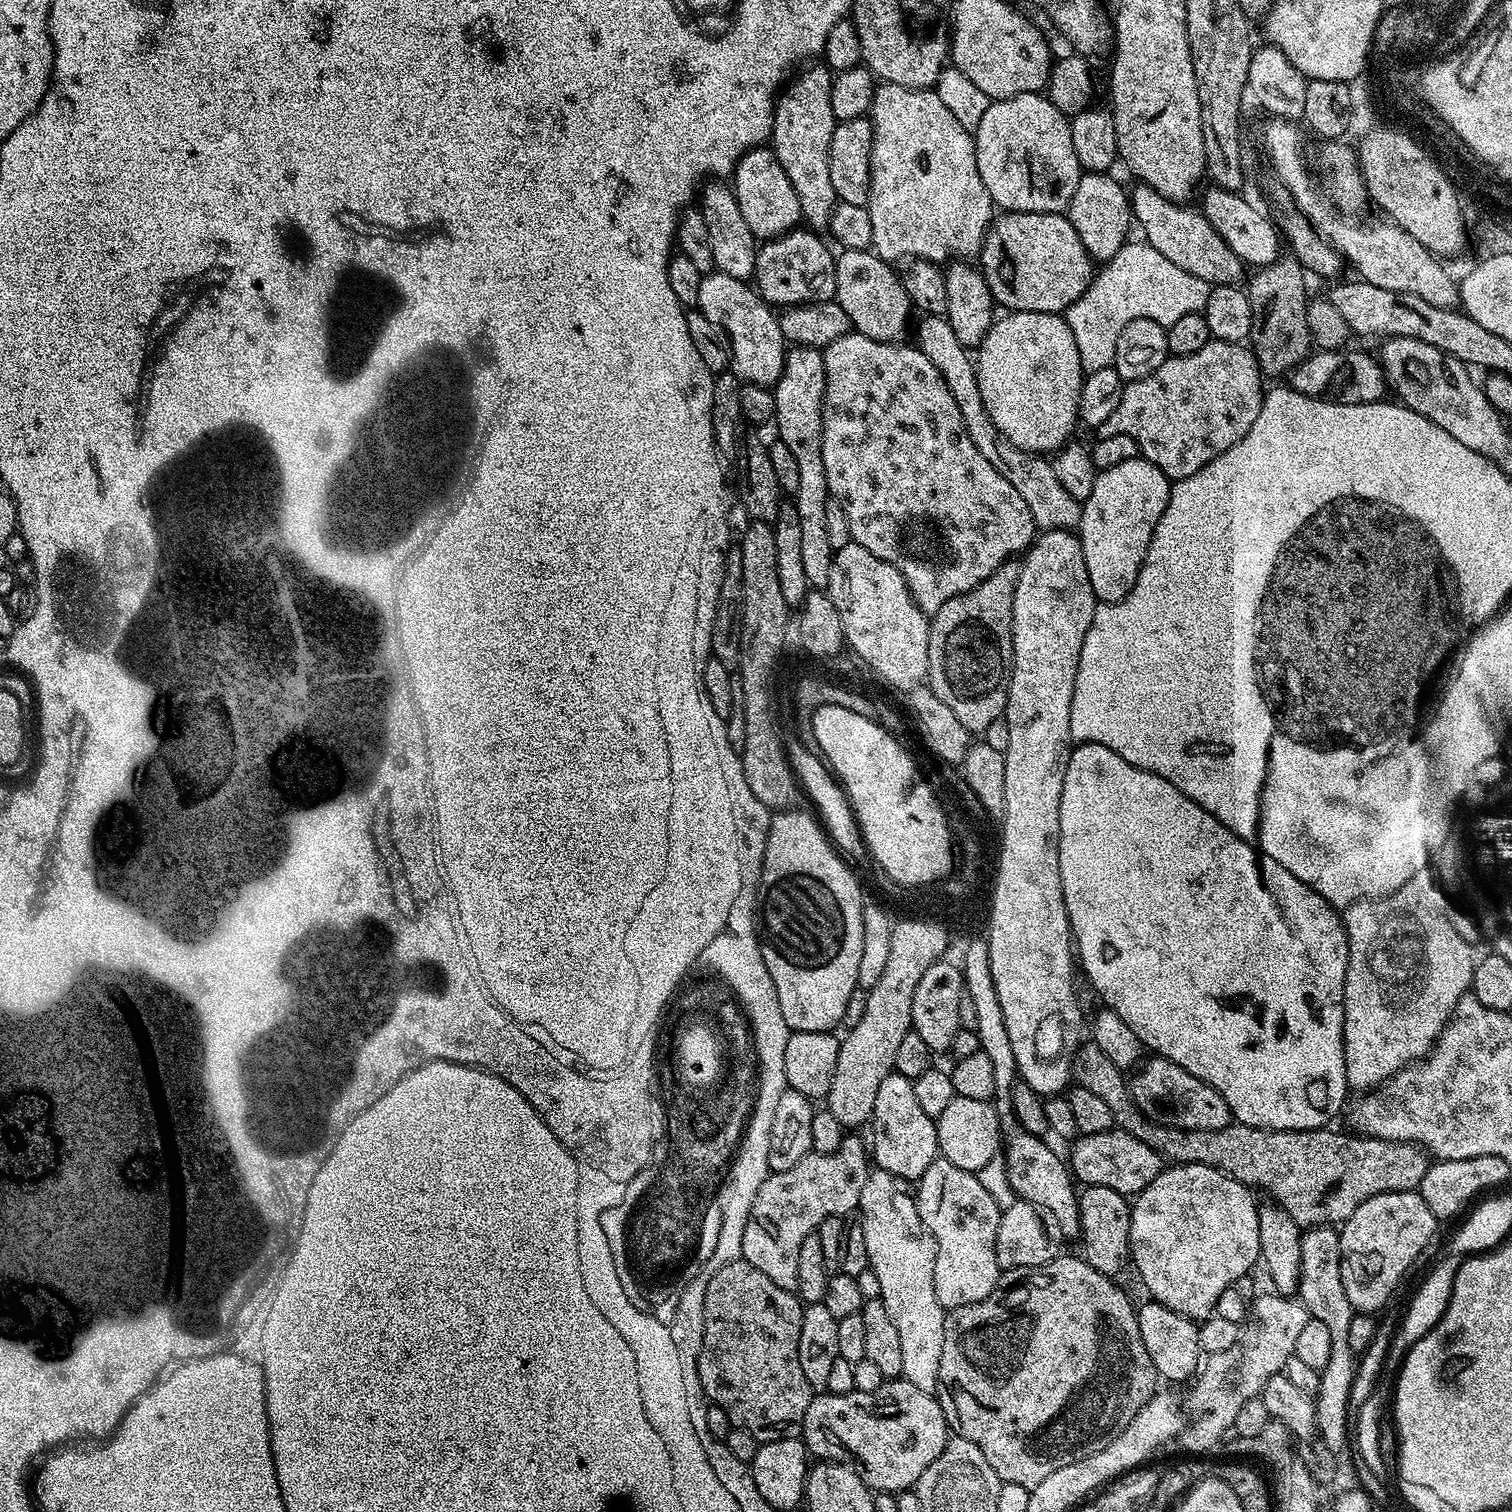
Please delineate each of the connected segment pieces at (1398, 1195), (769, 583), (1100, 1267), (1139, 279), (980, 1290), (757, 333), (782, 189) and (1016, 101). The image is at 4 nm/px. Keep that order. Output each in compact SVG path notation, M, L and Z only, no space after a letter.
M1419 1191L1391 1192L1366 1198L1354 1214L1345 1220L1340 1233L1340 1261L1342 1262L1342 1286L1346 1289L1346 1298L1350 1298L1356 1312L1376 1314L1379 1308L1391 1298L1400 1284L1400 1279L1412 1268L1412 1263L1424 1252L1424 1247L1432 1240L1438 1221L1430 1214L1430 1206L1421 1198Z
M752 520L749 525L738 541L742 554L744 583L742 636L746 641L738 669L746 718L746 746L739 753L740 761L746 786L750 786L750 790L760 802L769 810L792 810L799 805L796 803L800 798L802 799L802 788L792 770L785 747L777 744L776 735L773 735L772 725L768 721L768 697L765 691L769 669L781 659L784 635L790 632L790 608L782 598L781 583L778 582L773 525L762 520Z
M1087 1185L1079 1193L1078 1203L1080 1206L1080 1235L1078 1243L1084 1247L1082 1258L1094 1270L1098 1270L1103 1276L1119 1277L1124 1264L1129 1263L1130 1253L1130 1218L1132 1206L1129 1197L1118 1194L1118 1190L1110 1190L1110 1186Z
M1145 242L1132 243L1124 243L1118 254L1101 267L1104 269L1093 275L1092 285L1062 313L1070 326L1070 334L1074 334L1078 358L1085 374L1115 365L1118 337L1126 326L1130 326L1130 322L1150 318L1150 322L1158 322L1168 329L1185 314L1203 313L1206 298L1210 298L1212 293L1206 281L1174 266L1154 246Z
M937 1158L930 1162L930 1166L926 1166L914 1188L918 1214L936 1243L934 1294L938 1294L938 1302L945 1310L982 1302L982 1298L986 1298L994 1291L1002 1275L1002 1269L996 1261L996 1234L1002 1204L992 1197L991 1190L980 1179L975 1172L958 1170L954 1162Z
M715 270L701 275L695 307L728 335L732 351L730 368L741 382L765 386L775 386L779 382L784 369L786 341L777 313L751 283Z
M757 146L745 152L730 177L730 187L742 210L742 218L746 218L746 226L761 241L790 232L801 223L798 194L794 194L794 186L790 186L790 178L786 178L786 170L782 170L782 162L778 162L771 147Z
M1027 92L1014 98L994 100L989 103L982 122L978 122L974 133L978 174L982 174L982 186L990 194L993 205L1005 212L1058 212L1068 207L1082 169L1078 154L1074 154L1074 141L1070 138L1070 120L1059 112L1047 95Z

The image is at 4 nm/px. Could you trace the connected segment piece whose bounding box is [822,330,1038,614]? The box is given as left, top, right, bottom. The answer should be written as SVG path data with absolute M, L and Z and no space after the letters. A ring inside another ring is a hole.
M850 330L842 338L830 342L824 353L824 405L822 406L822 462L826 466L826 482L831 499L841 503L849 522L849 534L857 544L866 546L874 558L882 558L882 562L890 562L898 574L906 582L914 602L926 614L937 612L950 598L978 586L998 570L1008 559L1023 553L1031 545L1038 529L1032 521L1030 506L1022 502L1022 494L978 454L978 446L970 442L970 434L966 434L966 426L962 422L962 413L958 411L958 402L954 402L954 394L946 386L942 374L938 374L938 366L926 358L920 349L908 342L889 342L866 338L861 332Z

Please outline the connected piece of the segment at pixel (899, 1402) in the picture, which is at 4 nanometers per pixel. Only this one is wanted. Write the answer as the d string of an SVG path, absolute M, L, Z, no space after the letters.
M892 1378L873 1392L853 1390L846 1394L834 1394L827 1391L813 1395L804 1415L802 1439L817 1461L844 1464L847 1468L852 1468L873 1493L899 1494L911 1489L918 1478L922 1478L926 1466L930 1466L930 1462L934 1462L934 1458L942 1454L950 1439L950 1425L940 1401L933 1393L918 1390L918 1386L914 1386L914 1382L909 1380Z

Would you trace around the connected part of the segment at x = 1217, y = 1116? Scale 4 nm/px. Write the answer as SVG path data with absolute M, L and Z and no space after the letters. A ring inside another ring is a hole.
M1149 1055L1131 1073L1130 1087L1136 1109L1155 1124L1181 1130L1222 1130L1233 1123L1230 1106L1226 1106L1226 1098L1222 1098L1218 1090L1194 1078L1194 1074L1182 1070L1182 1066L1164 1056Z

